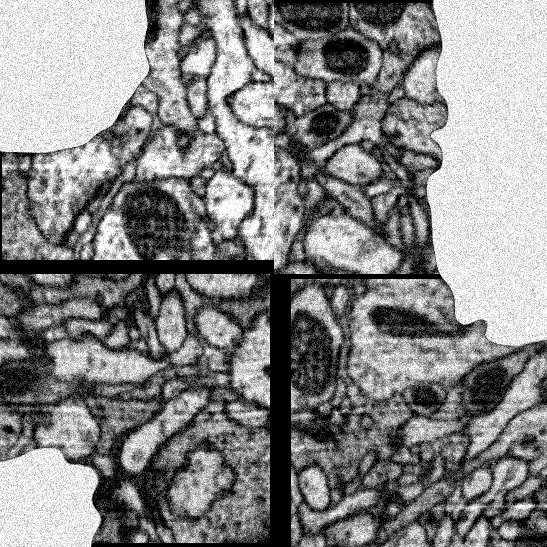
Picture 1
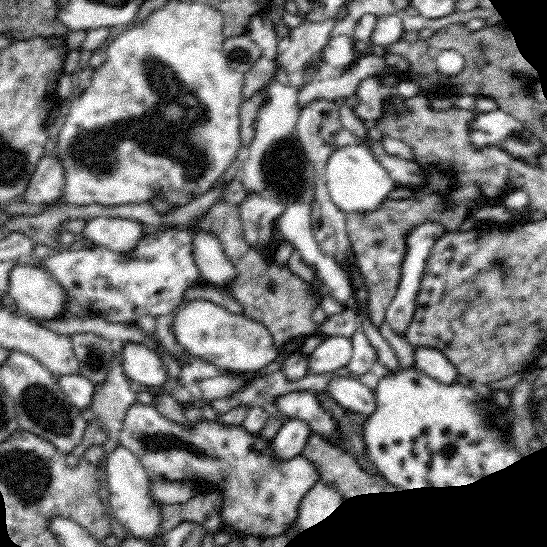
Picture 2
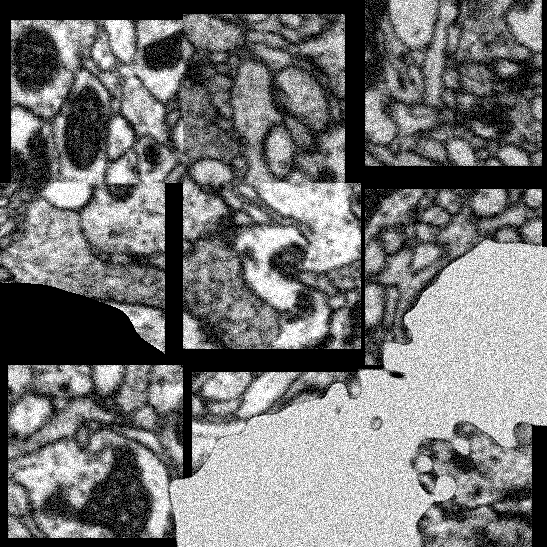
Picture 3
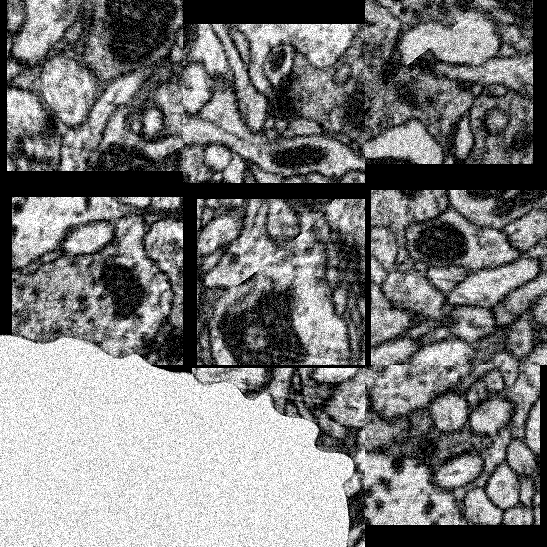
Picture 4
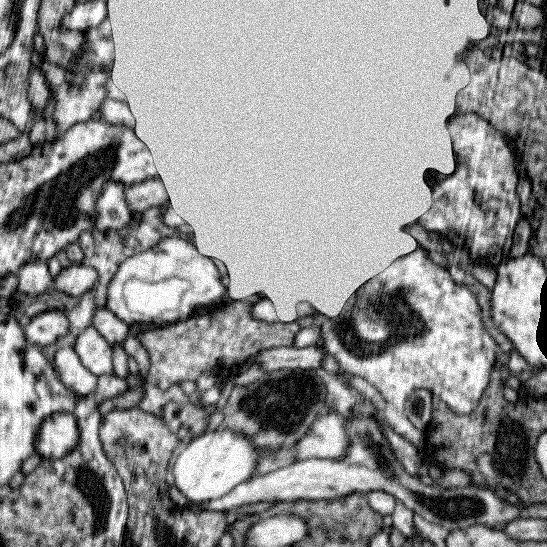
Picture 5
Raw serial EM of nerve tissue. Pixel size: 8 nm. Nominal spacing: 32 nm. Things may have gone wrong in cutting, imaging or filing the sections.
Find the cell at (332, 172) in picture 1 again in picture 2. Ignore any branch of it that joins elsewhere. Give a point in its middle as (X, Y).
(140, 364)

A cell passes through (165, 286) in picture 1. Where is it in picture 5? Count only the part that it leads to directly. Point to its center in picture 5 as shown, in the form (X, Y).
(113, 330)

